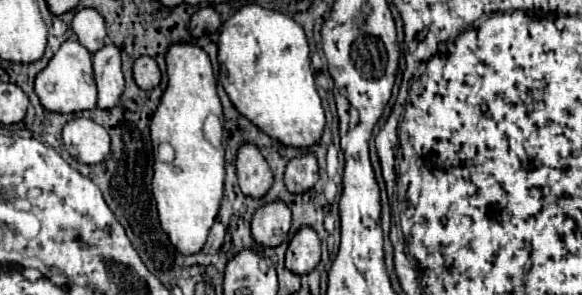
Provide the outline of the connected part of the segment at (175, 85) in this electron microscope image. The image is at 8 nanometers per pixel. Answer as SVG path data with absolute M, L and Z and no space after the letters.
M174 44L166 56L168 86L160 98L160 106L152 116L150 136L154 148L168 142L176 150L176 158L170 164L154 162L152 194L158 208L162 230L168 234L172 246L180 254L196 254L206 244L210 226L220 208L224 196L224 150L216 150L202 132L204 120L210 114L222 118L220 98L216 94L216 78L212 74L208 54L194 44Z

